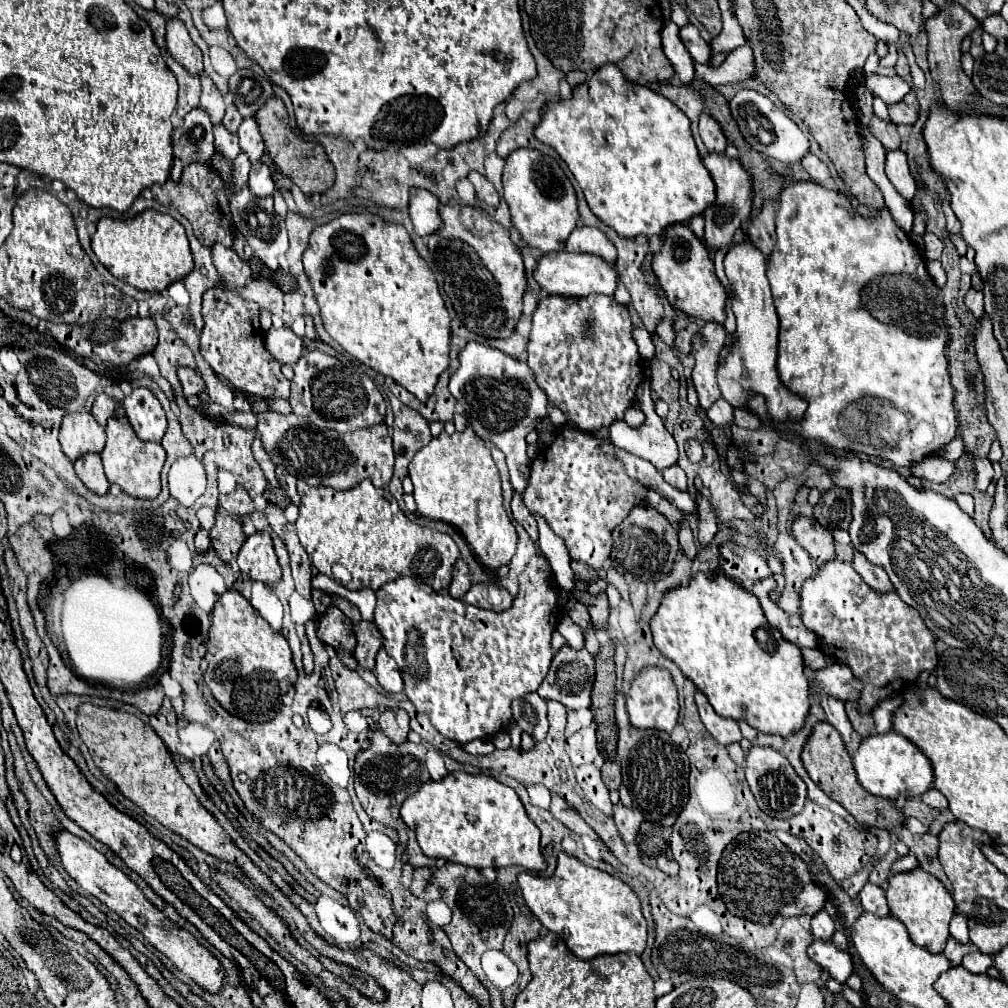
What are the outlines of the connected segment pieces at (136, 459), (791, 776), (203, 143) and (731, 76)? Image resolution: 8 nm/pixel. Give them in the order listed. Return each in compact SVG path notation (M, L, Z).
M108 419L106 447L100 453L106 477L112 485L118 485L124 493L136 499L156 499L160 493L160 471L166 461L166 451L160 443L144 443L136 437L128 421Z
M752 747L746 757L746 781L756 797L758 807L776 819L790 819L804 809L806 783L796 775L792 765L784 755L770 747Z
M204 109L190 111L182 127L178 127L172 135L174 147L174 163L170 171L170 179L176 183L180 181L182 169L190 163L208 163L214 153L214 137L212 137L212 123Z
M744 45L730 51L726 61L718 69L700 65L700 63L694 63L694 69L696 69L696 77L706 81L712 87L734 83L734 81L744 81L754 75L754 55L752 55L752 49Z

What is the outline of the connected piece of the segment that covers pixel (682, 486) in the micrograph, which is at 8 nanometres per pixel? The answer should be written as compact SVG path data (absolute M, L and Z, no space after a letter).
M672 465L668 469L662 471L662 477L666 483L670 483L672 487L680 489L680 491L686 491L686 473L682 471L680 465Z

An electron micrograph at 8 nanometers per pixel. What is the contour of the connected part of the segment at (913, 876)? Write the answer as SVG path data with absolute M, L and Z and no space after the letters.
M914 869L908 873L896 873L888 877L888 889L886 889L886 899L890 907L890 915L900 919L906 929L910 939L924 947L930 953L942 953L944 943L948 939L948 923L954 917L954 899L946 891L946 887L930 873L924 869Z

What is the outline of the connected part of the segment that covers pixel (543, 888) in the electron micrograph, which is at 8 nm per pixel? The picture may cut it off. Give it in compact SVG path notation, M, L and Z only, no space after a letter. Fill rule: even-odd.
M558 855L558 865L552 877L536 877L530 873L518 875L518 885L528 909L540 923L556 933L578 959L594 959L604 953L642 953L646 947L646 921L640 913L638 895L600 869L580 863L576 857Z

